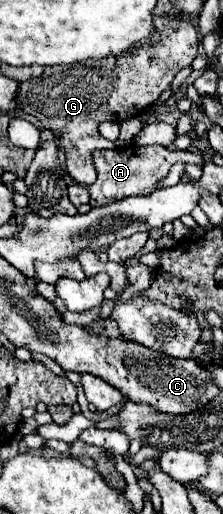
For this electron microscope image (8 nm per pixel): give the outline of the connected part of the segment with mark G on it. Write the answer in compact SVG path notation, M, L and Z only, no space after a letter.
M160 16L154 22L156 26L156 38L144 44L138 44L134 52L124 52L124 56L108 56L108 60L88 62L88 64L74 64L74 66L48 66L40 76L20 82L16 92L16 104L26 114L38 118L44 128L48 128L56 138L58 144L66 150L66 172L78 182L78 184L94 184L96 180L96 168L92 162L92 136L98 138L98 124L104 120L110 122L124 122L128 118L138 116L148 106L152 106L160 94L172 84L174 76L192 64L198 50L198 34L190 20L180 16Z

